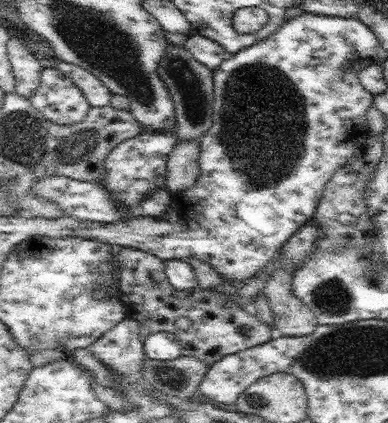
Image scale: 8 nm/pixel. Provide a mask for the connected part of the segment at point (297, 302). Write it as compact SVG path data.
M277 268L265 286L265 296L276 317L278 336L313 334L320 325L319 317L295 292L293 270Z

